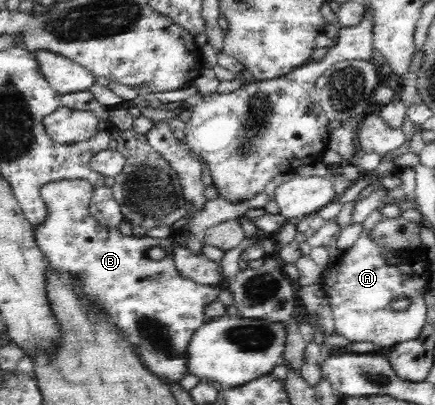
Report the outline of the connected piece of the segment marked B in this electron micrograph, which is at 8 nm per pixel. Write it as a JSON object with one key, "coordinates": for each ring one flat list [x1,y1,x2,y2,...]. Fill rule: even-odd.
{"coordinates":[[85,180,57,181,45,186,41,194,49,206,49,217,34,228,37,245,51,266,79,278,79,286,83,288,81,291,83,302,89,306,95,302,95,306,103,308,110,314,110,323,120,327,128,341,131,341,135,347,139,345,137,353,141,353,141,361,145,361,145,365,149,365,149,369,153,369,157,377,168,385,179,384,183,375,186,375,186,367,184,367,186,346,189,345,194,330,207,321,205,307,213,301,218,301,217,297,224,285,196,284,178,275,177,268,174,267,174,247,168,237,155,238,146,234,144,236,131,234,127,237,119,228,113,229,97,223,89,211,93,193,93,185,89,185],[156,245,166,250,166,255,161,260,151,260,146,255,146,252]]}

